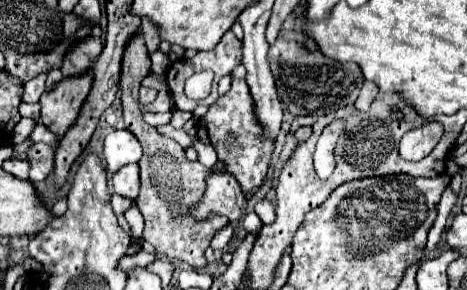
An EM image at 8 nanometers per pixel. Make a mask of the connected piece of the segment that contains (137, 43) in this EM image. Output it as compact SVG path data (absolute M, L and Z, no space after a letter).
M136 34L122 56L122 74L120 74L120 88L122 88L122 110L124 110L124 124L126 128L140 140L144 148L144 156L140 158L140 194L136 198L136 206L144 216L144 240L150 242L158 254L166 256L176 264L186 264L192 268L204 268L207 264L204 258L206 248L214 234L228 224L222 216L208 216L206 220L196 220L188 216L188 212L204 198L206 192L206 178L210 174L226 172L226 164L218 162L214 168L206 168L200 162L192 162L184 156L184 148L158 134L154 126L148 126L142 120L140 102L138 102L138 88L144 76L150 74L150 56L146 52L144 36Z

